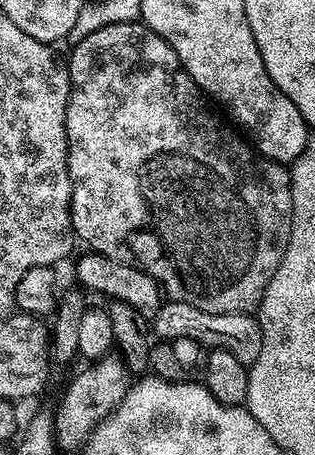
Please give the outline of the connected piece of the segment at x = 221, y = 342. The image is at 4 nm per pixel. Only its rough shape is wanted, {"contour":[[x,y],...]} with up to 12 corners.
{"contour":[[165,300],[154,333],[225,349],[252,366],[262,351],[253,314],[210,315]]}

